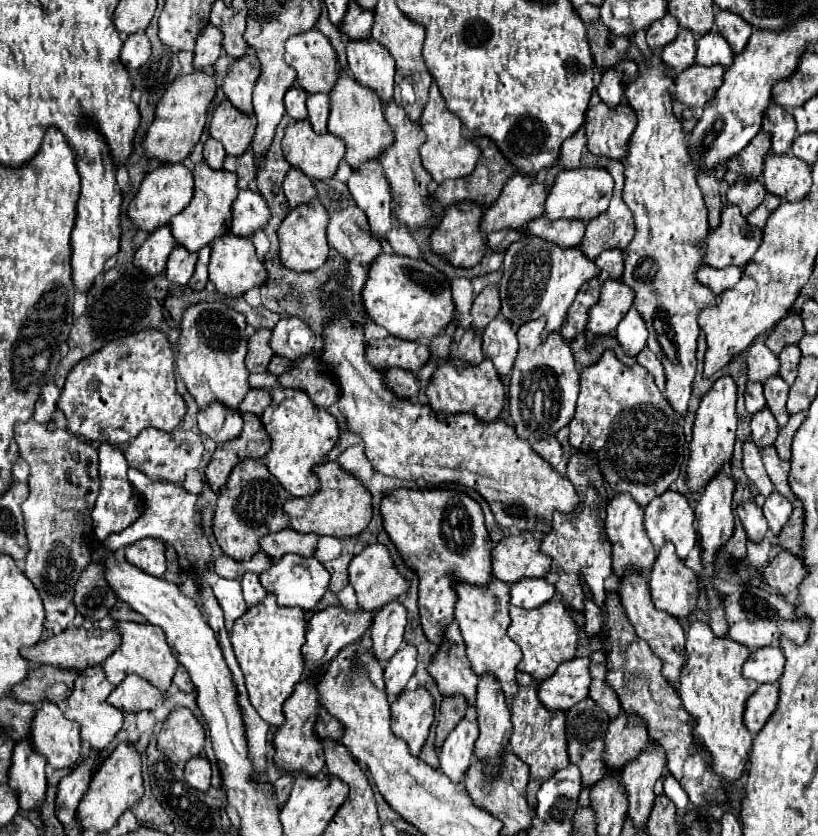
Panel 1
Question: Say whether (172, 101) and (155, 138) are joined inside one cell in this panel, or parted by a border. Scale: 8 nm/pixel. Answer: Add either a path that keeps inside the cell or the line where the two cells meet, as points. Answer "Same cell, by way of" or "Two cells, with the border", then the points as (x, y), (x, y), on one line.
Same cell, by way of (169, 110), (174, 124)

